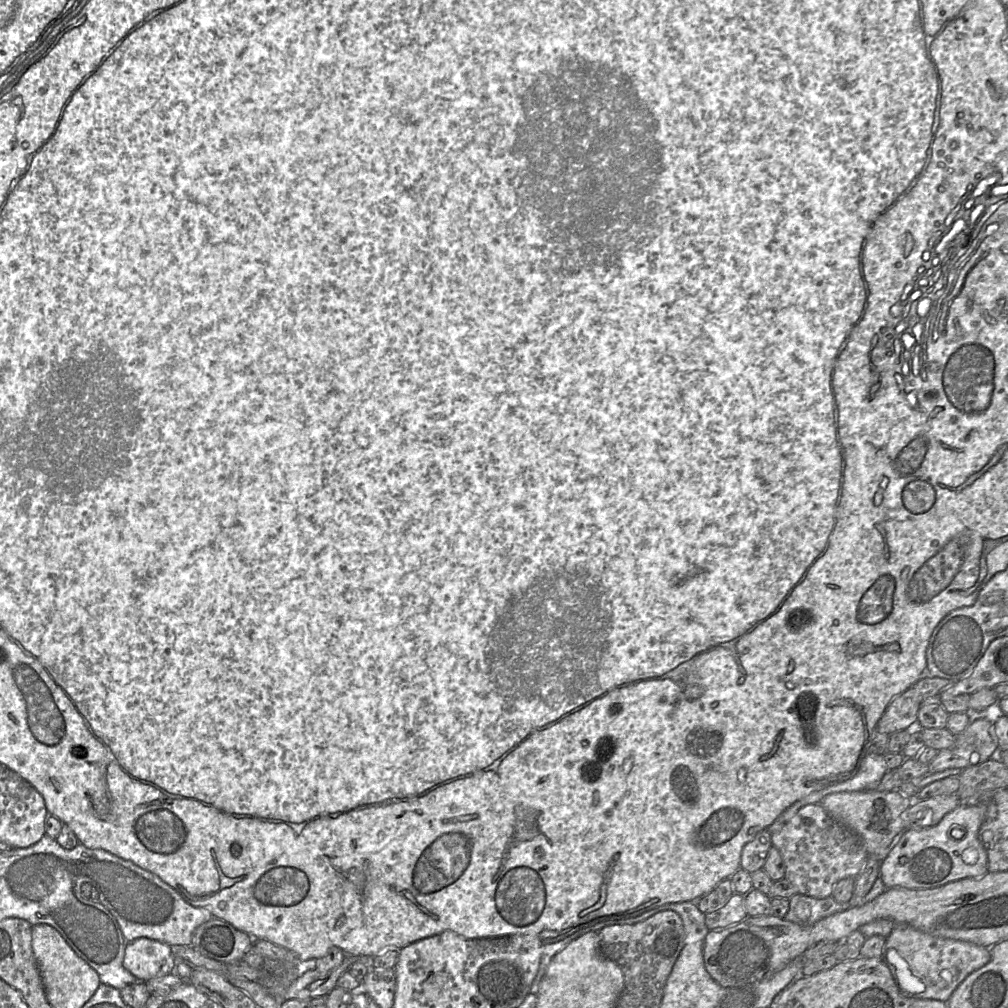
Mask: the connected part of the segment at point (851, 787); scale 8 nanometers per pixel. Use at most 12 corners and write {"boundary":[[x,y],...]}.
{"boundary":[[868,753],[851,778],[794,802],[766,830],[777,832],[800,808],[829,794],[877,789],[888,768]]}

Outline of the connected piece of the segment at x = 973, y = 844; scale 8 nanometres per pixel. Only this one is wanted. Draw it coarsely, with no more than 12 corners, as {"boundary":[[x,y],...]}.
{"boundary":[[993,802],[905,829],[879,866],[886,888],[985,875]]}

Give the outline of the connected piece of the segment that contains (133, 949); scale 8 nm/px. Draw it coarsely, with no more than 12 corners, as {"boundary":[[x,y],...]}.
{"boundary":[[127,943],[123,967],[139,982],[174,974],[171,946]]}

